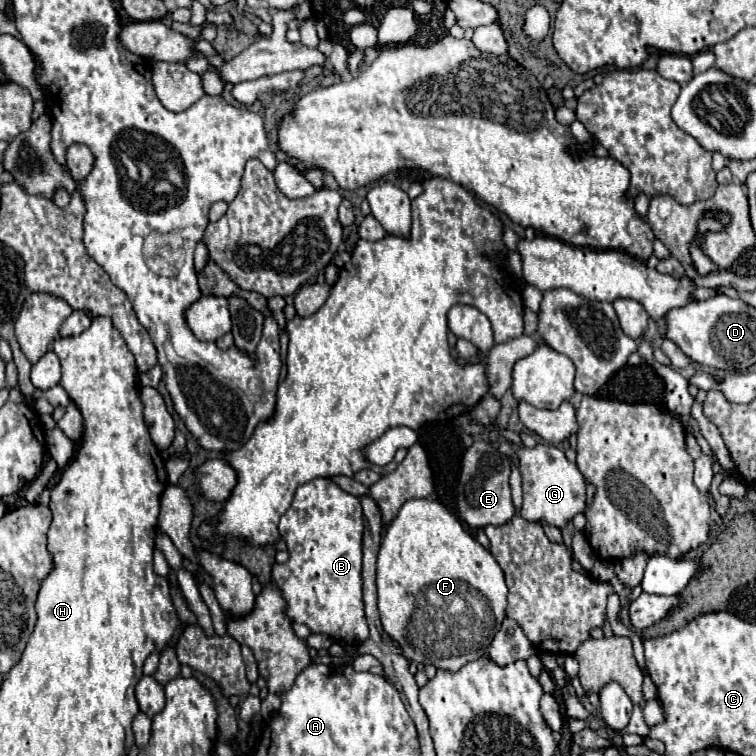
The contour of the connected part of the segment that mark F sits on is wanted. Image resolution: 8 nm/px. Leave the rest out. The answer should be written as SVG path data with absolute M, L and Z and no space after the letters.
M408 500L380 546L378 554L378 610L382 630L398 642L404 658L418 664L432 664L456 672L466 662L478 660L490 648L506 616L506 582L504 572L494 556L482 548L460 524L460 520L438 500Z

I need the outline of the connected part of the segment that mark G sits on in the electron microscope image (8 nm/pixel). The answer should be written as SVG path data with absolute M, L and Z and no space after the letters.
M524 444L514 446L518 468L522 474L524 488L524 504L520 508L520 516L528 522L546 522L556 528L564 528L578 512L586 508L586 486L584 476L576 468L574 462L568 462L564 452L552 444L536 444L534 448L526 448Z

